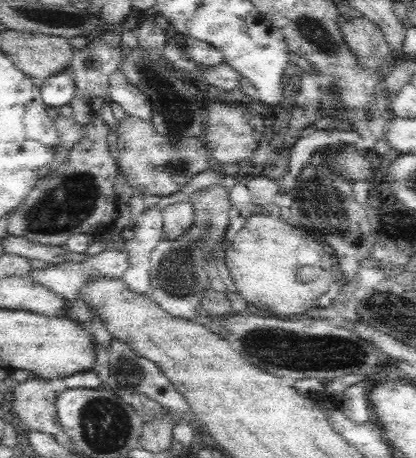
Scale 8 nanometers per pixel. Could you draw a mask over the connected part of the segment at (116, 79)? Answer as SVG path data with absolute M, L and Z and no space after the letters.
M115 70L109 76L108 93L112 97L112 102L117 102L122 106L126 116L145 120L145 122L153 118L153 105L149 97L131 84L121 70Z

